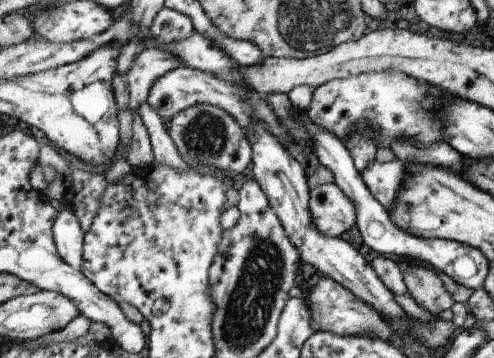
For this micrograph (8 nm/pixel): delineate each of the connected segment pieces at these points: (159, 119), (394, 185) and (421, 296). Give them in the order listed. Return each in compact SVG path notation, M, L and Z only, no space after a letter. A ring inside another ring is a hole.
M148 102L140 108L144 123L150 132L152 147L154 150L154 162L157 165L167 165L176 171L186 173L192 165L179 154L175 141L171 138L169 131L165 128L163 117Z
M373 159L359 173L371 196L388 212L395 210L394 200L406 175L404 162L399 159L381 163Z
M399 262L399 273L402 276L407 294L431 316L442 310L451 308L454 300L444 289L437 272L425 267L424 264Z

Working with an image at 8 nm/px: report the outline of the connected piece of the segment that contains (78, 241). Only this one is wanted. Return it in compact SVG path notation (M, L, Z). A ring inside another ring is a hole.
M58 209L54 226L54 239L62 259L75 270L82 270L87 230L84 230L73 210Z

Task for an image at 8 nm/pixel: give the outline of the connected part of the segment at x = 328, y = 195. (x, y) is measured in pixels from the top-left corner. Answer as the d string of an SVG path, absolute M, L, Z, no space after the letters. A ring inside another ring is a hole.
M333 182L309 190L308 207L313 226L330 237L339 237L356 224L352 200Z

